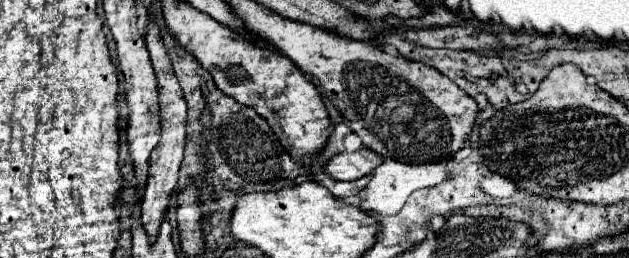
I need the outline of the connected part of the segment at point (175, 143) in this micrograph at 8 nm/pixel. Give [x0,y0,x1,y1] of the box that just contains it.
[141,19,187,239]

